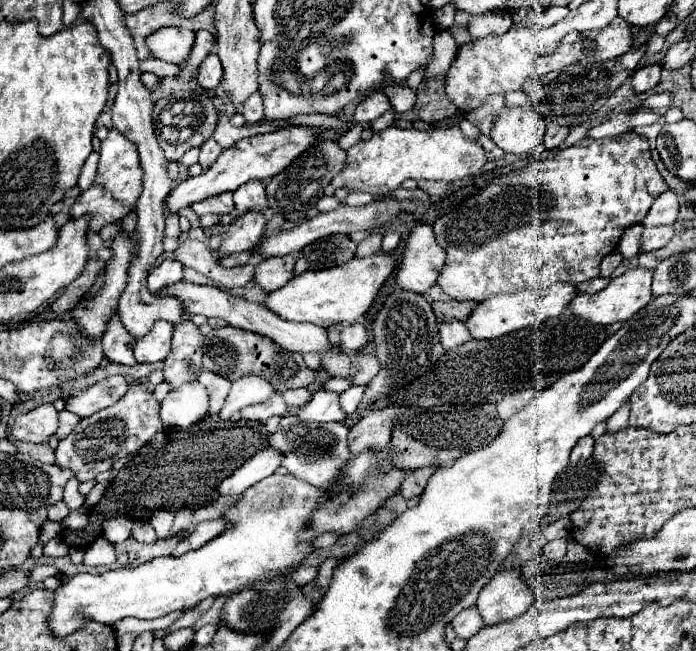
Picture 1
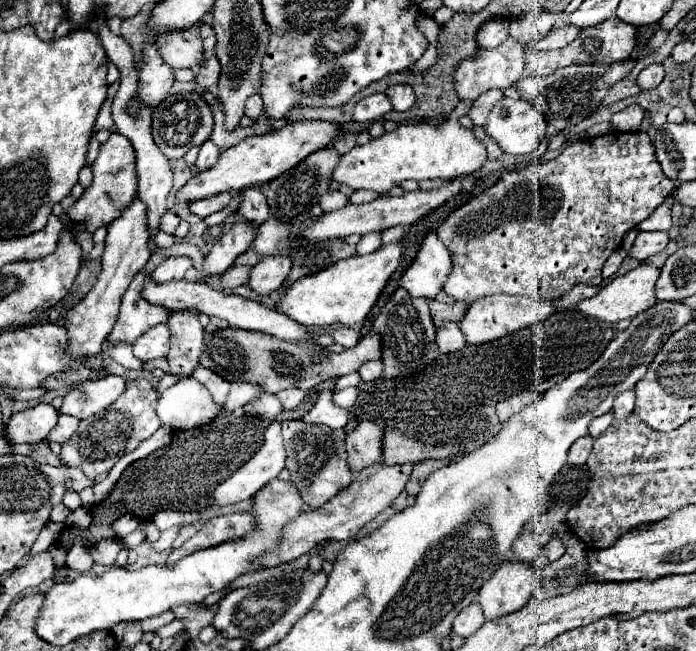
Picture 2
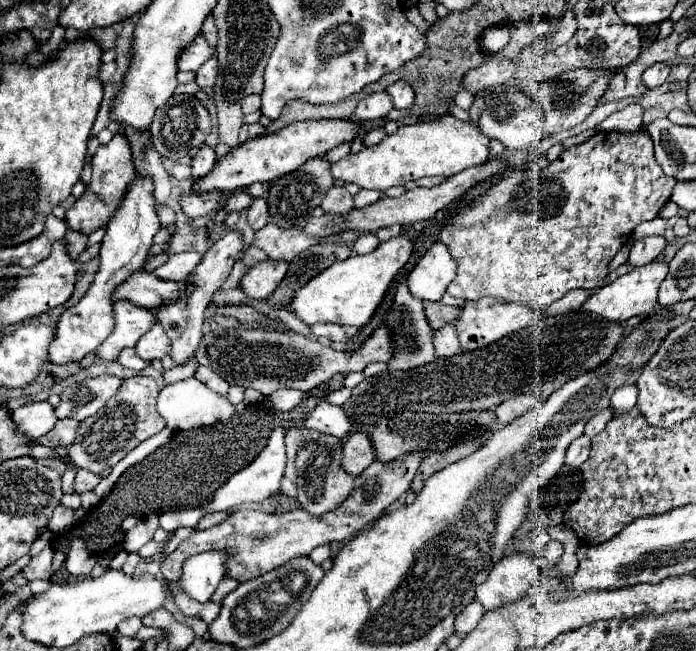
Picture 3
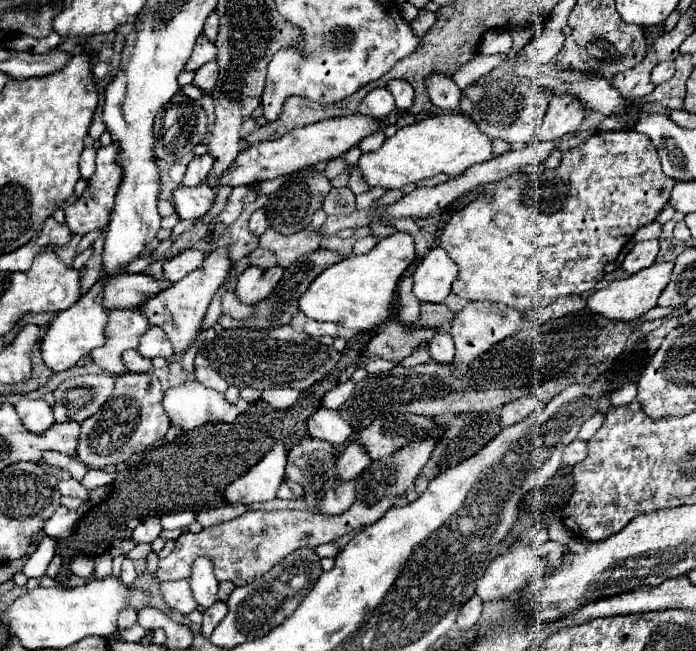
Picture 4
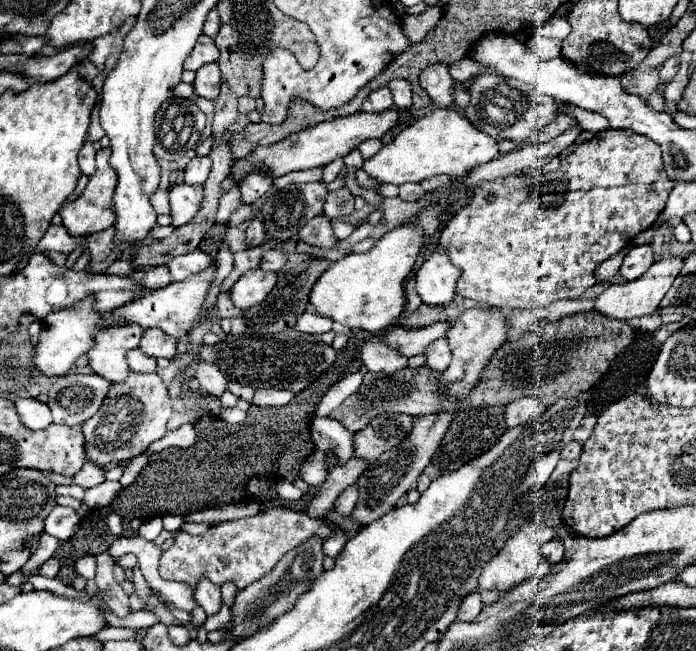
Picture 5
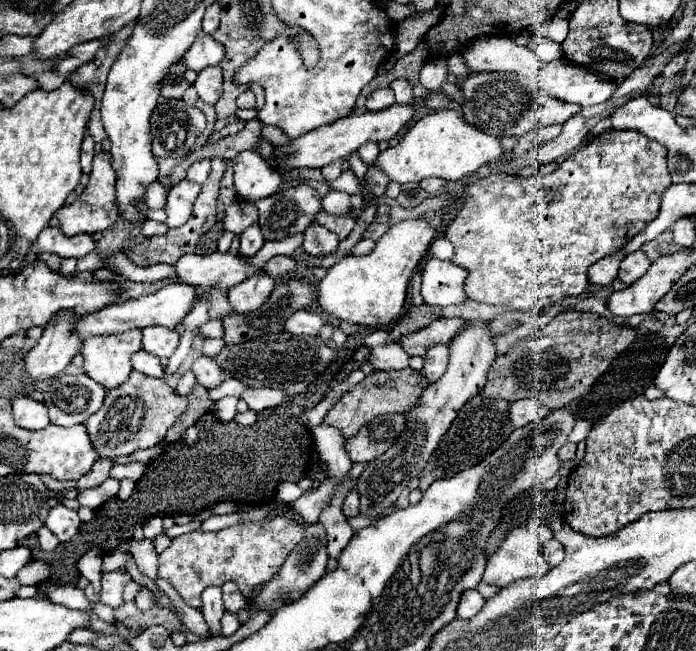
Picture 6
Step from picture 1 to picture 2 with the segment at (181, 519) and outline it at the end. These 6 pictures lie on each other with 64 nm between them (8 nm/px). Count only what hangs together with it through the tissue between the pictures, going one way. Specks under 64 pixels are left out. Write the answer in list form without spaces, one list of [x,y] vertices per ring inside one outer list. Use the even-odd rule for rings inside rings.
[[[174,526],[174,528],[170,528],[170,530],[164,530],[164,532],[162,532],[162,536],[160,536],[160,540],[158,540],[158,542],[154,542],[154,544],[152,544],[152,548],[154,548],[156,552],[164,552],[164,550],[168,550],[168,548],[172,546],[172,542],[174,542],[174,538],[176,538],[178,530],[180,530],[180,526]]]

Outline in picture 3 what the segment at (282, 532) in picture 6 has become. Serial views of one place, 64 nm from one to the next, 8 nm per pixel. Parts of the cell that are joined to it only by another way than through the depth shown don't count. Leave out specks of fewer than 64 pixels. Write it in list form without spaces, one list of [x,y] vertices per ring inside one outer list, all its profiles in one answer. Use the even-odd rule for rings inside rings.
[[[416,450],[408,456],[400,456],[400,460],[392,460],[388,464],[384,462],[372,462],[360,476],[354,478],[354,492],[352,496],[334,512],[328,512],[324,516],[312,516],[310,512],[306,510],[292,510],[292,512],[284,512],[284,514],[268,514],[268,512],[254,512],[254,510],[240,510],[240,512],[234,512],[230,514],[224,522],[204,530],[204,532],[194,532],[188,540],[184,540],[172,554],[168,554],[162,562],[162,578],[168,580],[168,582],[176,582],[180,578],[180,568],[184,564],[184,560],[188,560],[188,556],[194,556],[194,554],[200,554],[200,552],[208,552],[208,550],[222,550],[226,552],[228,550],[228,578],[234,578],[238,582],[248,582],[248,580],[254,580],[274,568],[278,568],[280,564],[288,562],[290,558],[294,556],[302,556],[302,554],[308,554],[312,552],[312,548],[320,546],[320,544],[328,544],[328,542],[336,542],[336,540],[346,540],[346,538],[352,538],[356,536],[362,528],[366,528],[370,522],[374,522],[376,518],[382,516],[382,512],[392,504],[396,502],[404,492],[410,490],[410,484],[414,480],[414,474],[418,470],[418,466],[422,464],[424,460],[424,450]]]

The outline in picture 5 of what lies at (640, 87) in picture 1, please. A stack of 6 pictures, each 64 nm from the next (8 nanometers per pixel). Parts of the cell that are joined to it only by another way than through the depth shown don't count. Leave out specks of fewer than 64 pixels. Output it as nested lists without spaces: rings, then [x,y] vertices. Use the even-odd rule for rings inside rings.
[[[678,56],[668,58],[668,60],[660,66],[660,80],[662,80],[662,82],[670,82],[670,80],[676,76],[678,66],[680,66],[680,58],[678,58]]]

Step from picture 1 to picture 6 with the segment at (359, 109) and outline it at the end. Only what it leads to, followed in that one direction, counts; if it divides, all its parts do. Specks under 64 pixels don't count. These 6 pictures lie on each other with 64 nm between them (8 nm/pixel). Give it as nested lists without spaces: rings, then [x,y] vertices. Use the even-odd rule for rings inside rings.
[[[380,88],[380,90],[374,90],[372,96],[366,100],[366,110],[384,110],[388,106],[392,106],[396,100],[394,100],[394,92],[392,88]]]

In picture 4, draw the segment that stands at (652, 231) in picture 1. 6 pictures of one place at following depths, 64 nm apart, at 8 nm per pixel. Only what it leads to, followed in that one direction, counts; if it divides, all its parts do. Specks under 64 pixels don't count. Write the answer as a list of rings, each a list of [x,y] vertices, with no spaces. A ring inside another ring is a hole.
[[[658,240],[636,242],[634,248],[626,254],[626,258],[624,258],[624,262],[622,262],[620,268],[622,268],[626,274],[632,276],[632,274],[648,268],[650,264],[654,264],[654,262],[656,262],[656,256],[658,256],[658,250],[660,250]]]

